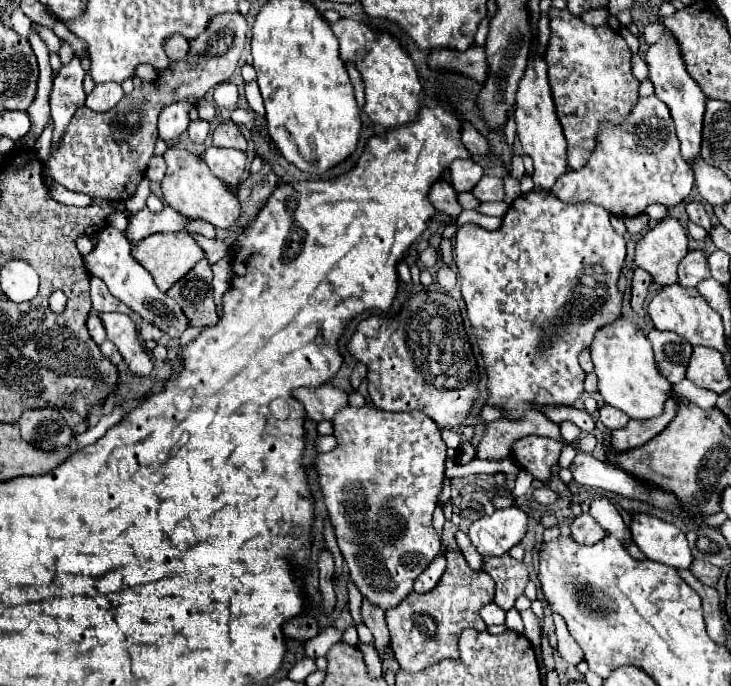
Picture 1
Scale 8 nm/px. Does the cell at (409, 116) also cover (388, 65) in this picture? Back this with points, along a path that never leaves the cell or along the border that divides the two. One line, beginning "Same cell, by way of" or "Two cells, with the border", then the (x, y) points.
Same cell, by way of (411, 111), (390, 87)

